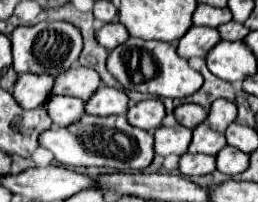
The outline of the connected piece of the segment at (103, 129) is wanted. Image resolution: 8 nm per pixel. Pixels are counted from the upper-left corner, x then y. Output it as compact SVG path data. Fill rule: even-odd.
M92 116L82 118L70 126L52 126L38 136L38 144L54 154L54 160L62 166L106 166L114 170L144 170L152 158L152 134L130 126L126 116Z

